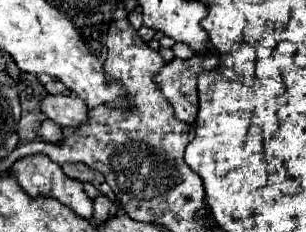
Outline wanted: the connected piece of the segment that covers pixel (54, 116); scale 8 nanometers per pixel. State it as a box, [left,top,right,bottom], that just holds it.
[40,96,88,126]

